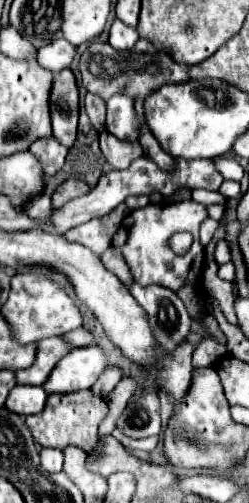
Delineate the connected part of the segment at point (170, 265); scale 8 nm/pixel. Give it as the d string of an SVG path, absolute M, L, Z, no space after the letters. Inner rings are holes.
M181 201L181 203L149 203L147 207L131 211L123 225L127 229L127 239L113 239L111 243L121 249L135 281L139 285L161 285L173 291L179 291L183 285L199 287L201 273L203 273L203 247L199 243L199 225L207 217L205 205L197 201ZM179 231L189 231L193 235L193 245L185 255L177 255L169 251L171 235Z

